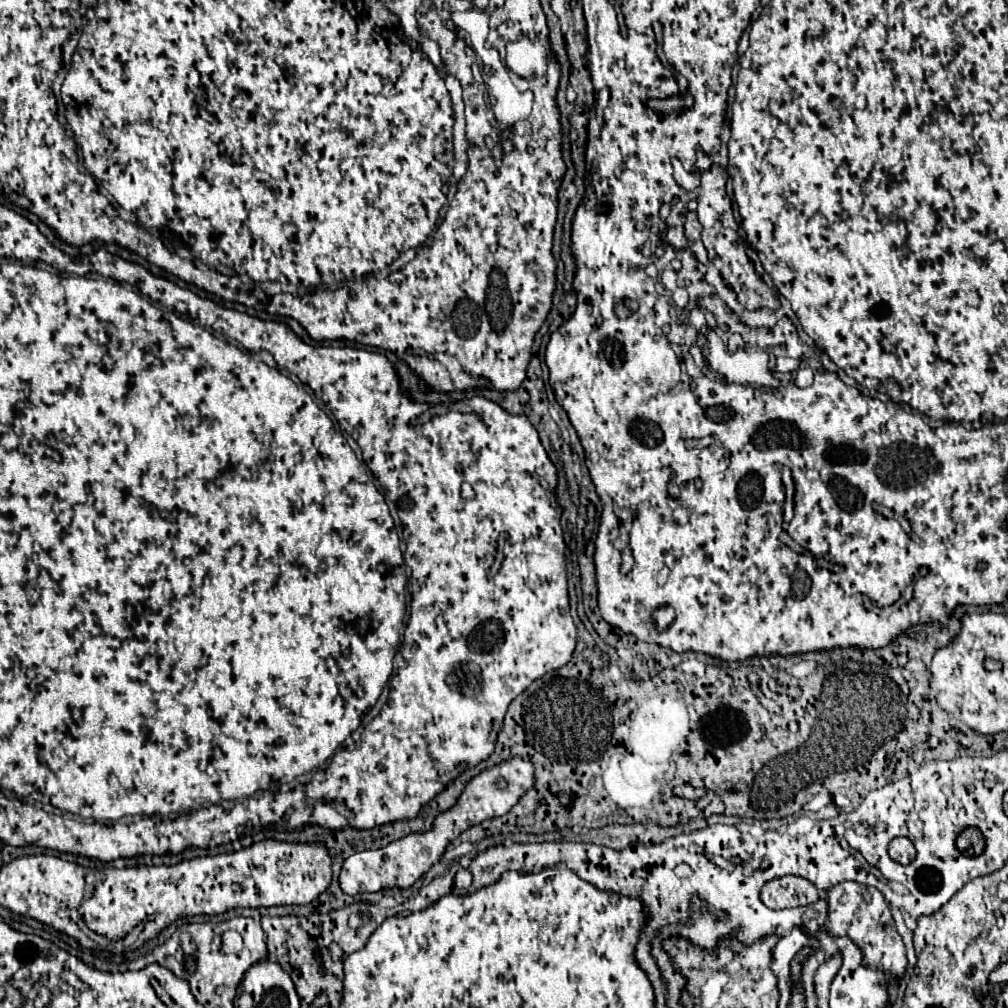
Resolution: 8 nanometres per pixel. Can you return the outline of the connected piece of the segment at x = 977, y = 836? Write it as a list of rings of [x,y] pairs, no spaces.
[[[967,827],[957,837],[957,849],[963,855],[981,855],[985,849],[985,837],[977,827]]]

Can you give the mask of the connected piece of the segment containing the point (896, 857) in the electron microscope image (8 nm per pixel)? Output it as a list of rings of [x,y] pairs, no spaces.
[[[895,837],[889,845],[889,855],[891,855],[893,861],[907,865],[915,859],[915,847],[907,837]]]

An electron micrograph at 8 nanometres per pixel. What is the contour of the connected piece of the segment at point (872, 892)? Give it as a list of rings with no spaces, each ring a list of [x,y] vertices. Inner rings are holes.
[[[845,881],[829,889],[827,903],[829,903],[829,919],[825,923],[825,929],[833,937],[841,937],[841,935],[851,937],[853,943],[859,945],[859,949],[863,951],[865,965],[871,965],[895,975],[905,973],[907,957],[905,957],[903,939],[895,929],[891,909],[885,897],[875,887],[861,885],[857,881]]]

